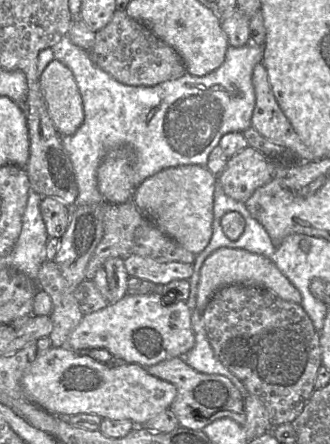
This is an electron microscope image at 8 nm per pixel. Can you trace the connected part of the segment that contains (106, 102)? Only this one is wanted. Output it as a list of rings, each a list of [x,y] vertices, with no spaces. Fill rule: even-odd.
[[[64,36],[52,48],[54,58],[66,65],[73,73],[83,101],[84,122],[74,135],[62,136],[76,174],[79,188],[74,205],[102,203],[104,197],[97,184],[97,170],[112,150],[130,147],[133,151],[134,183],[137,187],[146,178],[168,167],[186,164],[206,166],[209,154],[219,145],[220,139],[229,132],[243,132],[251,126],[255,107],[255,90],[252,83],[253,68],[263,60],[263,46],[248,43],[242,47],[230,46],[225,60],[216,70],[195,76],[186,72],[183,76],[153,86],[132,86],[114,79],[94,64],[84,49],[74,45]]]

